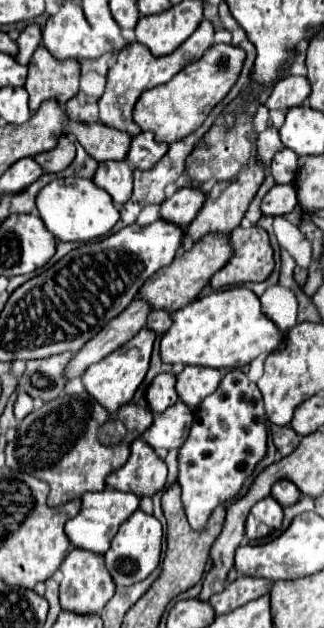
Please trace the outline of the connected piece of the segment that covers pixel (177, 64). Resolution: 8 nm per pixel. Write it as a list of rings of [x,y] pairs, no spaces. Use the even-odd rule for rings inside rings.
[[[202,20],[200,26],[196,28],[196,32],[188,38],[188,42],[180,44],[172,54],[168,56],[154,56],[146,46],[142,46],[140,42],[134,42],[126,48],[122,48],[118,54],[116,54],[116,62],[114,66],[108,70],[108,82],[106,82],[106,90],[102,94],[102,98],[98,100],[98,106],[100,106],[100,120],[108,126],[114,126],[118,130],[126,130],[130,132],[132,136],[140,134],[140,128],[134,124],[132,120],[132,108],[138,100],[138,96],[148,90],[148,88],[154,88],[154,86],[160,86],[160,84],[166,84],[174,74],[178,74],[186,64],[190,62],[196,62],[202,58],[202,54],[214,44],[212,40],[214,36],[214,28],[208,20]]]

